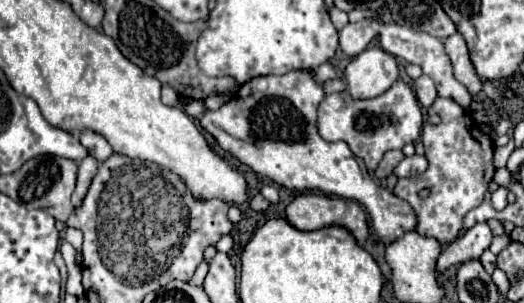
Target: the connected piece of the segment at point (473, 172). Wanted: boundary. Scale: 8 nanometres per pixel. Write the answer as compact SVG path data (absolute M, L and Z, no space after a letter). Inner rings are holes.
M437 96L427 108L427 116L431 114L439 114L441 122L427 122L421 132L429 166L423 174L397 180L395 196L409 202L415 210L415 230L421 236L433 236L447 246L459 236L463 228L463 216L483 202L487 186L493 180L493 140L473 122L473 114L461 108L453 98ZM421 190L429 192L427 198L419 196Z

